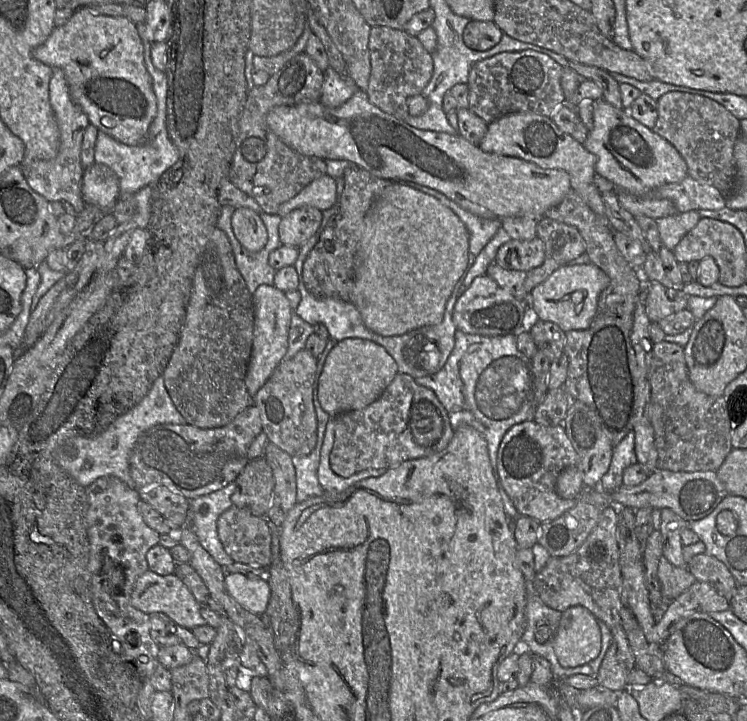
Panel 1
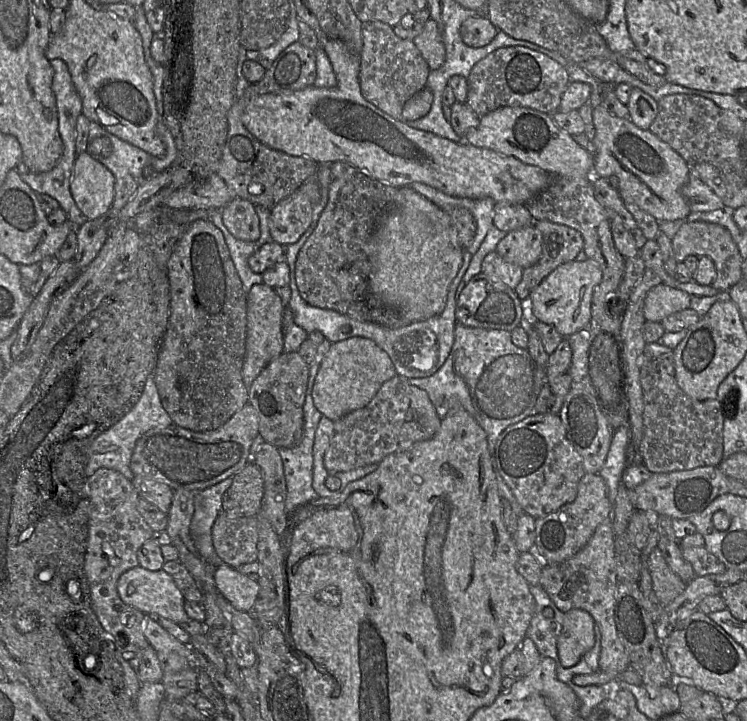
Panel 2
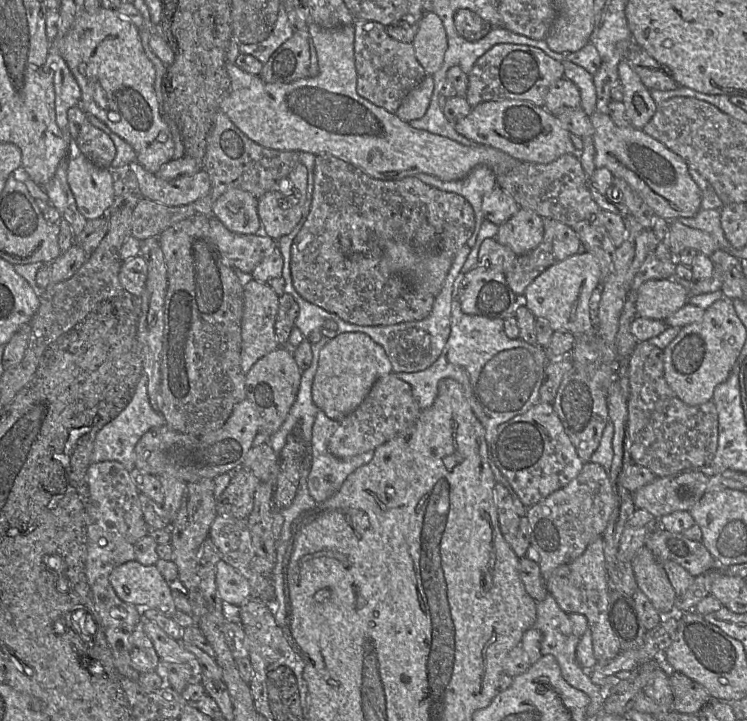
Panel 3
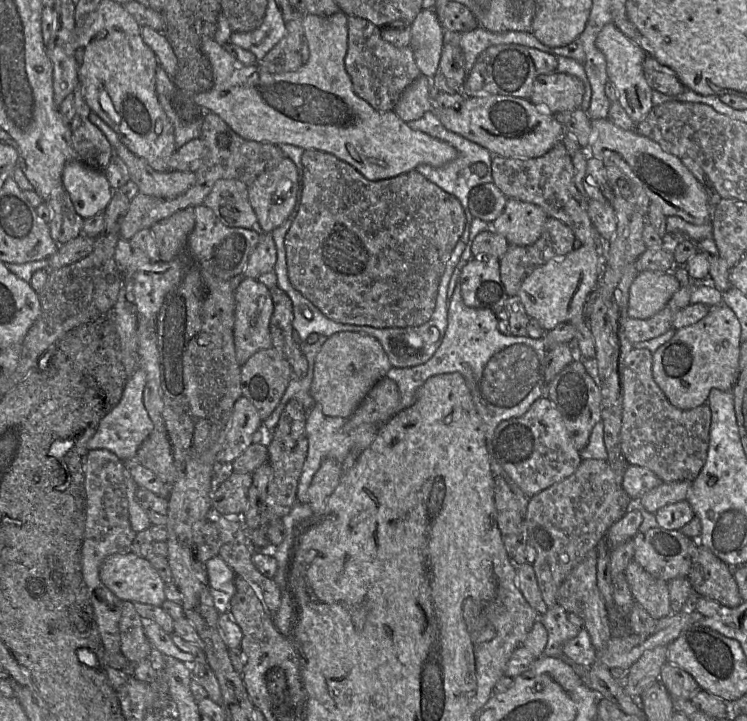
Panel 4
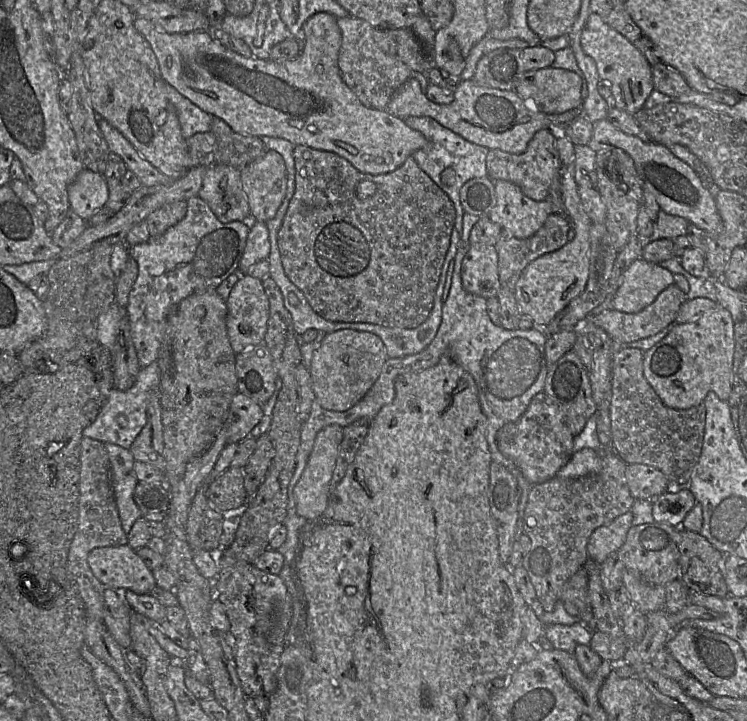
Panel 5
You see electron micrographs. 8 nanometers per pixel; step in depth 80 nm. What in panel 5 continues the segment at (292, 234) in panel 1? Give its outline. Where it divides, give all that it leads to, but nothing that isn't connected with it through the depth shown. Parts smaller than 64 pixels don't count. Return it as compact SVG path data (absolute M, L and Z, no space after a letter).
M274 150L266 153L240 170L242 188L251 215L266 222L275 217L287 189L287 172L283 157Z

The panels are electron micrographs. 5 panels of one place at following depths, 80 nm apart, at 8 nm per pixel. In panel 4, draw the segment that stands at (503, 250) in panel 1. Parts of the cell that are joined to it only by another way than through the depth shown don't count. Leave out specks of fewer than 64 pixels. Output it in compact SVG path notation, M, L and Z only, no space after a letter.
M508 199L502 214L489 224L492 230L504 236L510 245L528 246L539 239L547 219L546 212L540 206L516 199Z

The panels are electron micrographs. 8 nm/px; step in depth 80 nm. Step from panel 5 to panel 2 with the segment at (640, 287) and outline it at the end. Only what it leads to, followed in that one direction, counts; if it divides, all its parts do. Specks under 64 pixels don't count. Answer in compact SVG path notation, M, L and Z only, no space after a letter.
M663 283L652 287L644 300L643 314L647 321L662 322L671 314L690 308L691 295Z

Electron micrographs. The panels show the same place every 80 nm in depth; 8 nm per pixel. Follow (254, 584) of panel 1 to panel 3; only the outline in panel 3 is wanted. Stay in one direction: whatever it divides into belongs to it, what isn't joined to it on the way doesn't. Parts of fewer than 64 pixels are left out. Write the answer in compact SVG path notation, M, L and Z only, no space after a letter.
M222 559L216 564L215 581L223 604L223 614L230 619L253 596L252 589L248 580Z

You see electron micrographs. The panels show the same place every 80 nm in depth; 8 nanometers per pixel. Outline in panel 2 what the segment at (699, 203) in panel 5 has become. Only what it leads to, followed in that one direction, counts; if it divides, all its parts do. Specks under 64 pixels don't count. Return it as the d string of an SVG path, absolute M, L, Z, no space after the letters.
M601 103L594 107L593 124L593 176L609 179L624 203L635 204L659 222L686 219L691 210L681 189L690 169L683 157L648 129L637 127L629 118L612 115Z

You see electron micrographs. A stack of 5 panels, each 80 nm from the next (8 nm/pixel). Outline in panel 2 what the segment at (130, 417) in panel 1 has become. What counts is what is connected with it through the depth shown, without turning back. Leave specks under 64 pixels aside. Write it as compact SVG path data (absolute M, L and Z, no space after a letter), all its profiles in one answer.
M151 376L147 379L137 403L115 424L103 431L91 444L85 467L87 478L100 468L109 468L118 471L132 481L135 476L131 471L130 462L139 438L150 429L166 427L172 424L173 421L161 404L154 378Z

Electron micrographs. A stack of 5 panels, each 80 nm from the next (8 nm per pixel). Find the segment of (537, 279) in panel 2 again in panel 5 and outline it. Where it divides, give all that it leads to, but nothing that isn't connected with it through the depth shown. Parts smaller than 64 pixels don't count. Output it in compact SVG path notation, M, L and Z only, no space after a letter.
M551 214L537 233L526 239L515 238L502 232L495 245L498 255L498 277L503 289L513 291L523 270L537 258L555 252L564 247L568 241L570 222L560 214Z

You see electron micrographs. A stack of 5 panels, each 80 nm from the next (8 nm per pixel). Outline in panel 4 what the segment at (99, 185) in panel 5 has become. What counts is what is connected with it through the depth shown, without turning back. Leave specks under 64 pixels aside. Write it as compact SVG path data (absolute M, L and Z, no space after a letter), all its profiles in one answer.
M78 158L66 163L62 181L75 211L84 219L104 212L115 191L104 172L88 167Z

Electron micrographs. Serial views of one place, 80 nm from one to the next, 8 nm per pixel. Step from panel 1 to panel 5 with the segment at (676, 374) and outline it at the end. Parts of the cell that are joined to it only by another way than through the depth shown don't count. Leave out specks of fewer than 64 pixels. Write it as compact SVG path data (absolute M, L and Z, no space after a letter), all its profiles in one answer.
M635 348L621 349L612 356L609 410L614 451L627 465L644 464L660 470L669 480L671 487L687 487L702 451L706 408L703 403L684 410L665 406L644 376L643 358L643 351Z

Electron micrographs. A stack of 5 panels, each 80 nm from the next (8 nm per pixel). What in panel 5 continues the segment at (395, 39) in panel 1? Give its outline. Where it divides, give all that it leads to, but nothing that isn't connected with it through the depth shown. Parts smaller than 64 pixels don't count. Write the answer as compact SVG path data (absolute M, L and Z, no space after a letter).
M354 16L339 17L337 24L342 36L338 65L344 82L366 107L386 109L395 91L412 77L413 71L377 46L373 36L375 27L366 20Z

